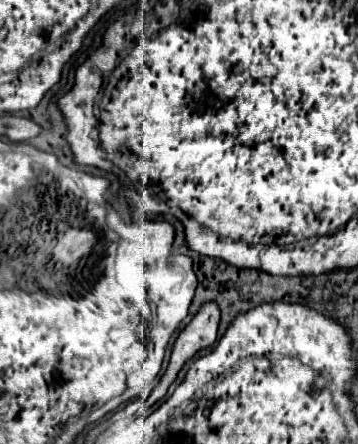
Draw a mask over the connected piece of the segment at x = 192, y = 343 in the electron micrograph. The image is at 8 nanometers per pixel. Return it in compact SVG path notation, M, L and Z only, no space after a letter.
M213 300L203 302L197 314L193 316L193 320L183 328L183 332L175 340L167 372L161 376L159 384L153 388L150 396L145 400L148 407L167 394L171 382L177 378L179 370L191 356L195 356L201 348L207 348L215 342L217 326L219 326L219 306Z

